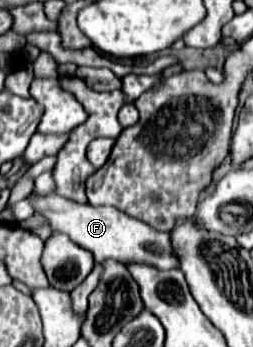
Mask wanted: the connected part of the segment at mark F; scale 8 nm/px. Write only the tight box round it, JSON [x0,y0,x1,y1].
[28,193,178,269]

